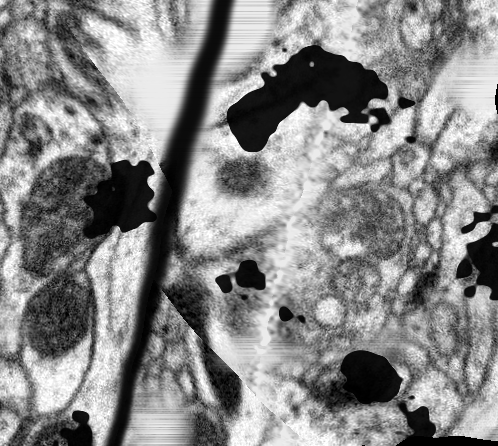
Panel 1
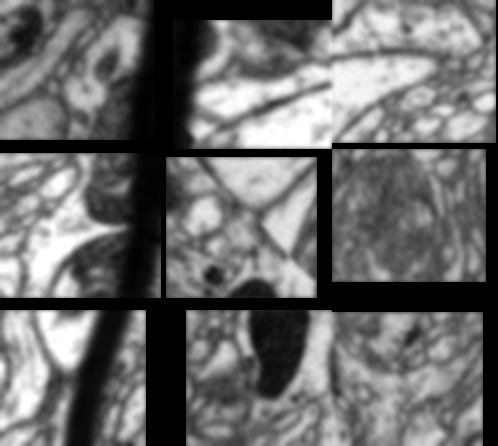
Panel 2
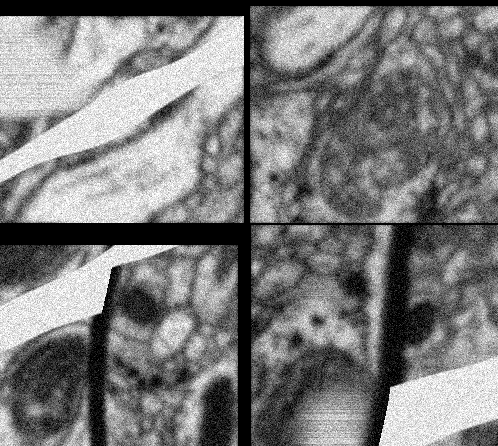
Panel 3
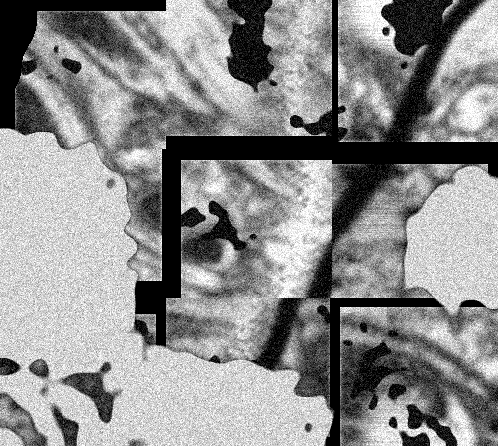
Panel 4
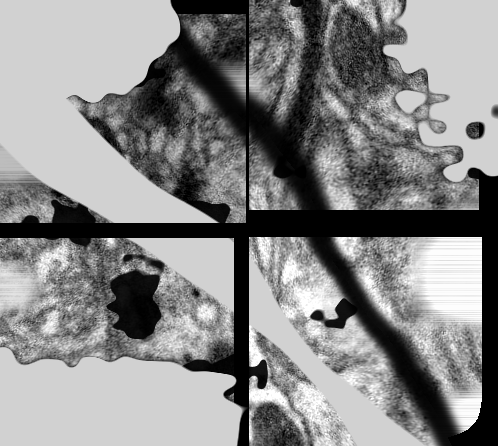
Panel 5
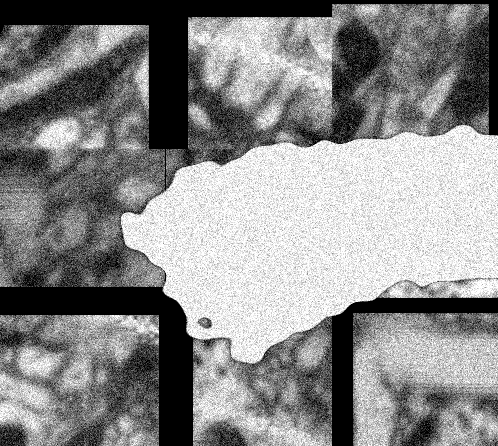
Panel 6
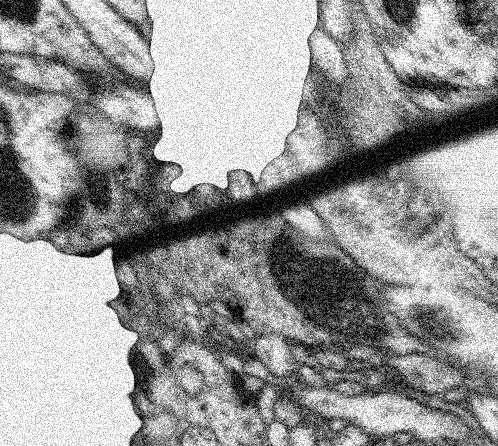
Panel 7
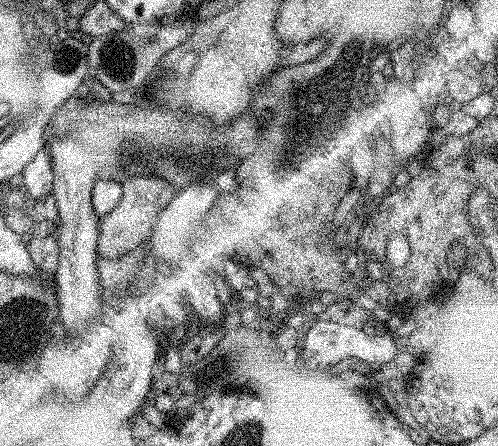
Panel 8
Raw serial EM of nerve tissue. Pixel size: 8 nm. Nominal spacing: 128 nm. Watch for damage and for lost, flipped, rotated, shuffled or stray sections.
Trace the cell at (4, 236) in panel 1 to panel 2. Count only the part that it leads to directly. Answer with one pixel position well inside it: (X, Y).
(56, 185)

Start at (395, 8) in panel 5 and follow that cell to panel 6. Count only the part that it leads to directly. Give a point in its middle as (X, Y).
(34, 362)

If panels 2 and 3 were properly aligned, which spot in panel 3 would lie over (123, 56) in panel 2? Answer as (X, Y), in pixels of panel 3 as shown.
(313, 331)

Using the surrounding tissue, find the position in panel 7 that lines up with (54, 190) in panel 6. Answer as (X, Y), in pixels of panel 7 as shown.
(319, 354)

